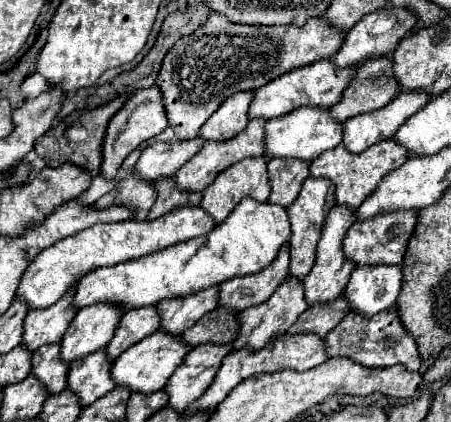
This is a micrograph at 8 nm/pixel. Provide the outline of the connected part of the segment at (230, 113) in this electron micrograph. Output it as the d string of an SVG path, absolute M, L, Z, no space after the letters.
M236 93L220 105L220 109L208 119L208 125L200 129L198 139L204 141L228 141L236 137L248 123L248 105L252 101L252 93Z

